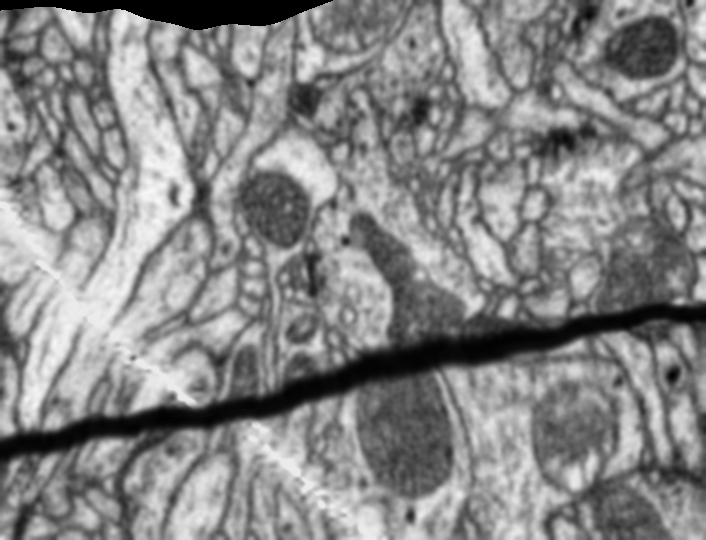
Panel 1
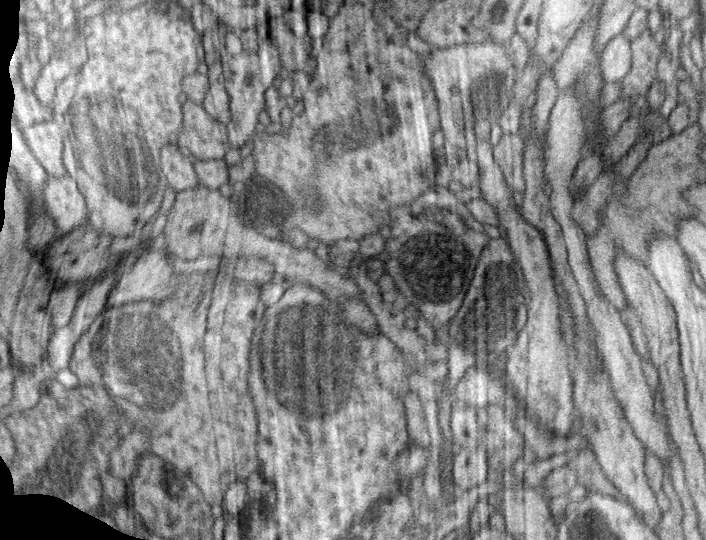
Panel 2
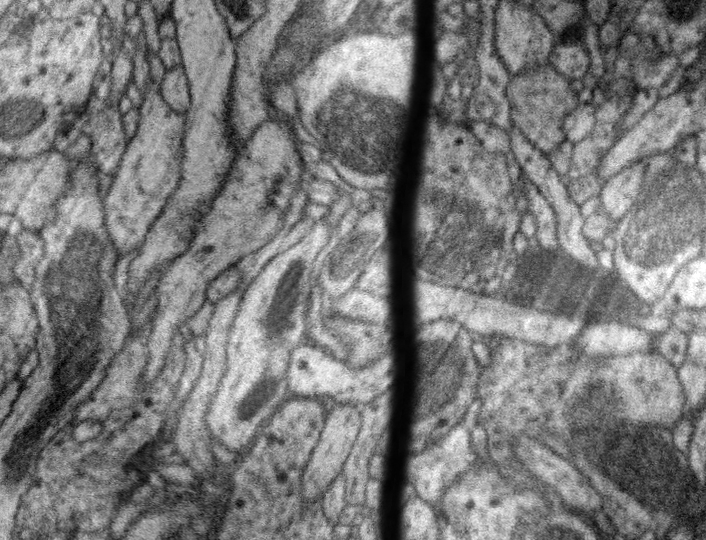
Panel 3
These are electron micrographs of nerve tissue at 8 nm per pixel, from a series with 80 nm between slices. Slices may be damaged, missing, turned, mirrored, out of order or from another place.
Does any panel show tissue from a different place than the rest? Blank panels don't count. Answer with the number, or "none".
none

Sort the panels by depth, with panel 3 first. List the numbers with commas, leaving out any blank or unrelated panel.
3, 1, 2

